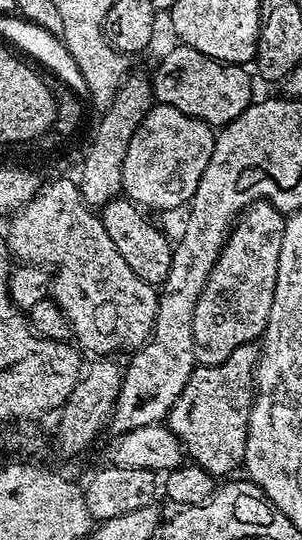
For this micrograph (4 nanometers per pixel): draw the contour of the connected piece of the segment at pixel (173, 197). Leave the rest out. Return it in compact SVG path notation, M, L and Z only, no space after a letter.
M154 104L125 153L123 193L134 204L147 209L182 210L197 191L197 183L201 183L209 155L213 155L216 136L216 130L201 119L193 119L185 115L185 111L177 111L177 107Z

